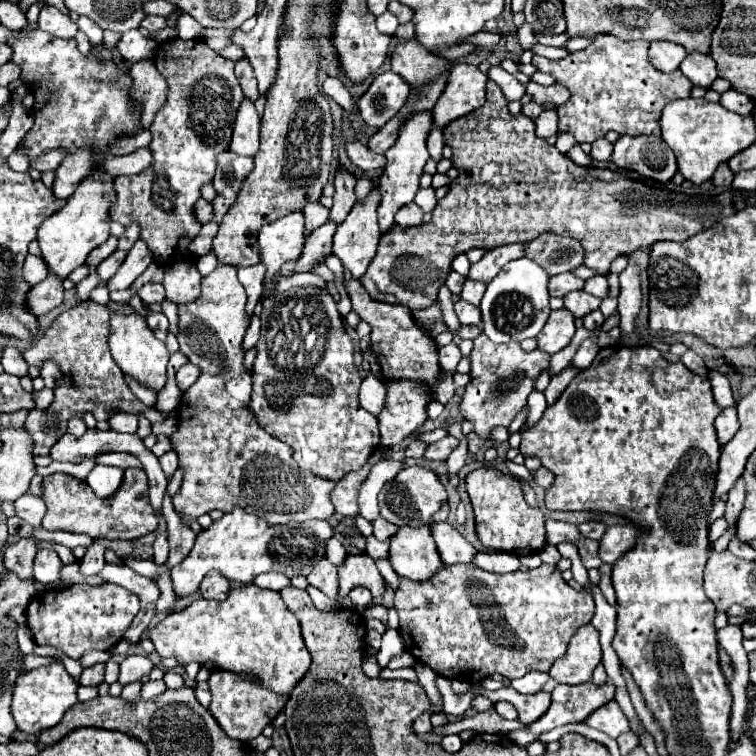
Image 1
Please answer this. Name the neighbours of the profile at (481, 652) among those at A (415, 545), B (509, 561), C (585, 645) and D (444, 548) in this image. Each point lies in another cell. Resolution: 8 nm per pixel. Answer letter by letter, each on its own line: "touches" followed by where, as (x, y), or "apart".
A: touches (422, 580)
B: touches (494, 572)
C: touches (567, 645)
D: touches (457, 563)

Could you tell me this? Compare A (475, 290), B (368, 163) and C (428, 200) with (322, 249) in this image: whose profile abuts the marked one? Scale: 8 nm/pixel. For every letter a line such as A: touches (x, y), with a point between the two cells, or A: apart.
A: apart
B: apart
C: apart

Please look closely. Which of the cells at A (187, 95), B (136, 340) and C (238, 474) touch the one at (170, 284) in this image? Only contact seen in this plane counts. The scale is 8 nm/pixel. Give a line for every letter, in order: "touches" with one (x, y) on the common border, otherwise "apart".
A: touches (180, 261)
B: apart
C: touches (198, 295)

